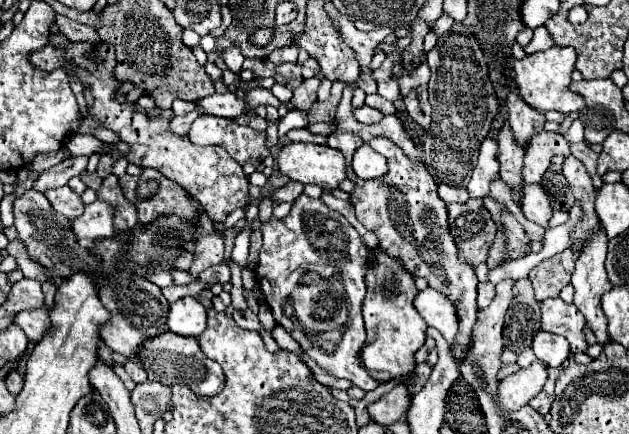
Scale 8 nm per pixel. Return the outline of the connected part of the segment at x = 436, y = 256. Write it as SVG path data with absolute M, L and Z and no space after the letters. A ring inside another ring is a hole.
M334 131L328 135L326 145L340 149L346 157L348 179L356 183L350 203L356 209L358 221L366 229L376 233L376 237L380 239L380 247L388 255L402 259L404 267L412 275L426 277L430 287L448 295L458 305L460 333L456 337L456 343L452 345L452 351L454 351L454 357L458 361L462 361L462 357L470 345L472 327L476 323L478 279L476 279L474 267L466 261L460 261L460 257L458 257L458 245L454 243L454 237L452 237L450 225L448 225L446 203L438 197L438 185L436 185L434 177L428 173L428 169L422 167L422 161L412 161L388 137L374 137L370 141L372 149L388 159L388 173L380 179L360 179L352 169L352 155L362 145L360 135L348 133L348 131Z

